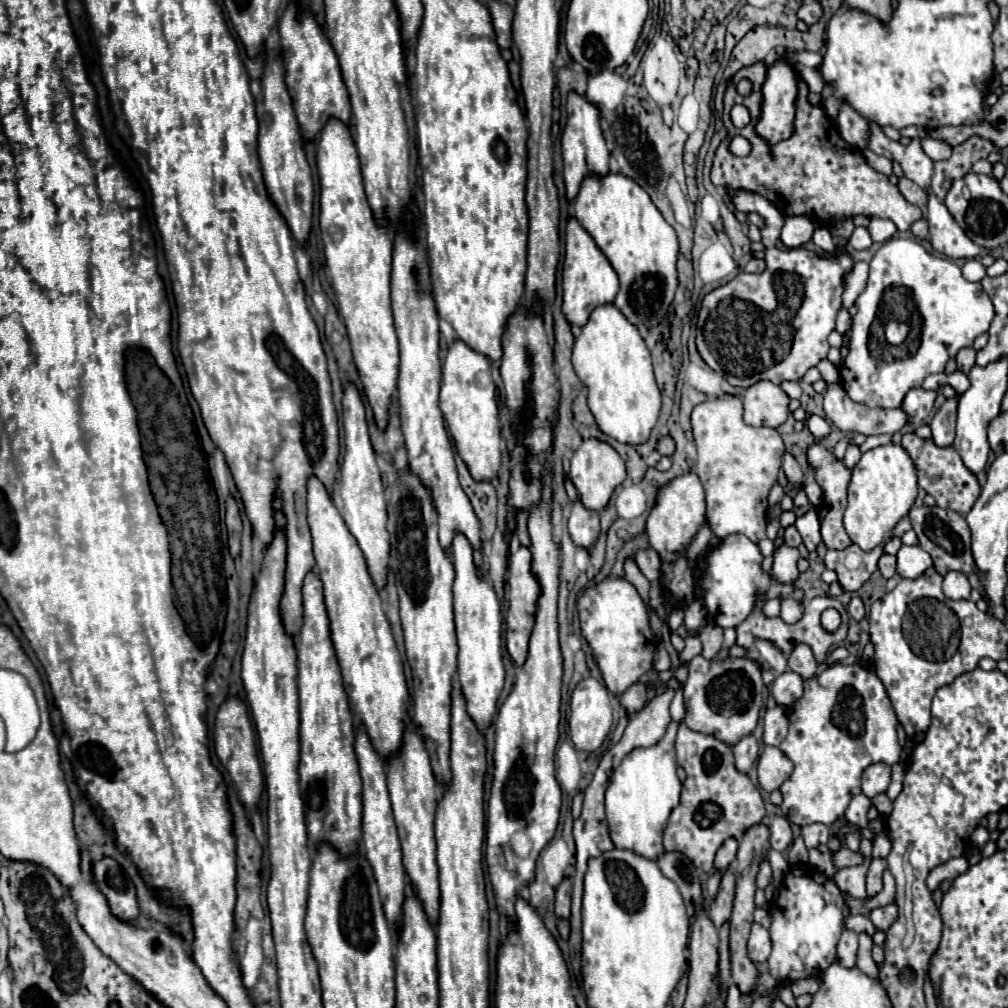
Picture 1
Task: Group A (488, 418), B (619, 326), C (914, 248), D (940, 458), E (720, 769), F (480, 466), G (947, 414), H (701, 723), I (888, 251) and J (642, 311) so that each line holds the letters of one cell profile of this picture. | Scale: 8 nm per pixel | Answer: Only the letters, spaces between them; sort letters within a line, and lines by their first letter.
A F
B
C I
D
E
G
H
J

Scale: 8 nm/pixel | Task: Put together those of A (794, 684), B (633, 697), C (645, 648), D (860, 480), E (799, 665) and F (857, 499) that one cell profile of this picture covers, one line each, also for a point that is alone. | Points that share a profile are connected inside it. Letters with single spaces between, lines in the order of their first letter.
A
B
C
D F
E

